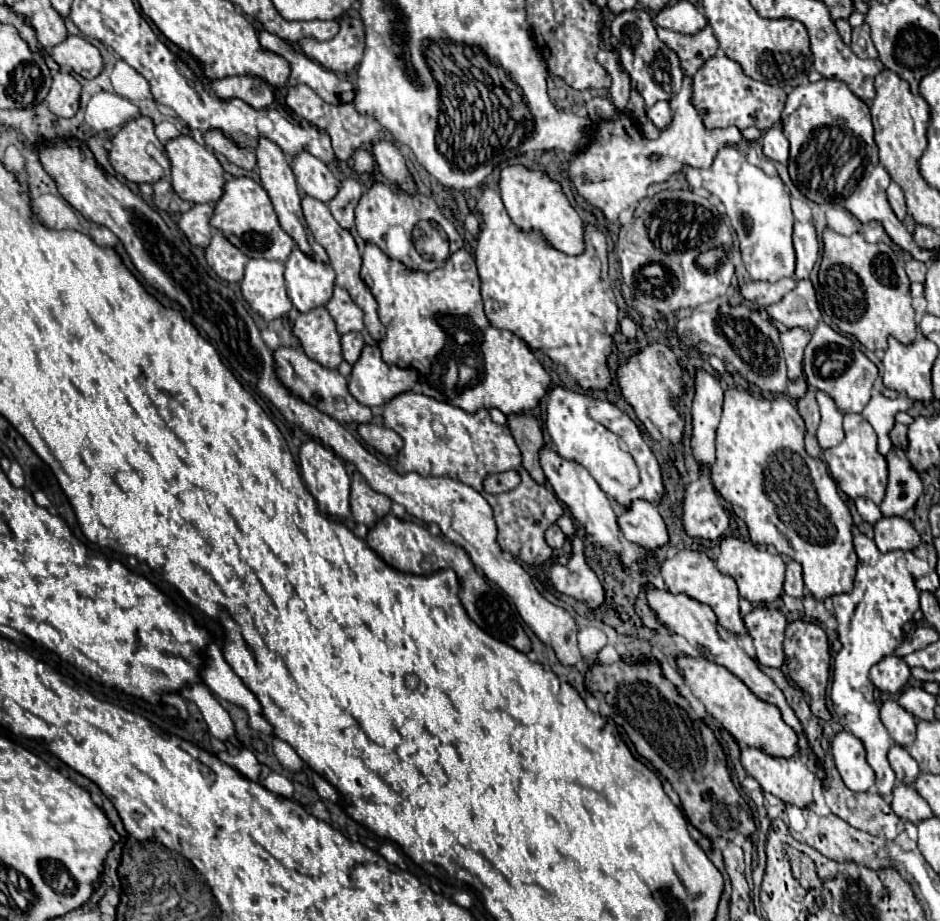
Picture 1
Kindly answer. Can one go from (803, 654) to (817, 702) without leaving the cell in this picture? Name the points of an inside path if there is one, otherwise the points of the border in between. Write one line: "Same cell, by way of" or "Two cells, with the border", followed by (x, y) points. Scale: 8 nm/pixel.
Same cell, by way of (809, 680)

